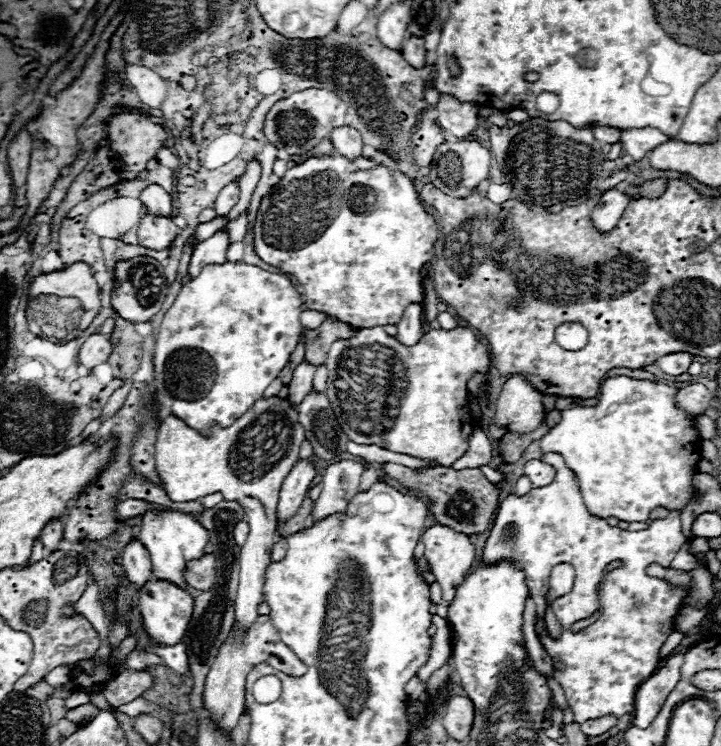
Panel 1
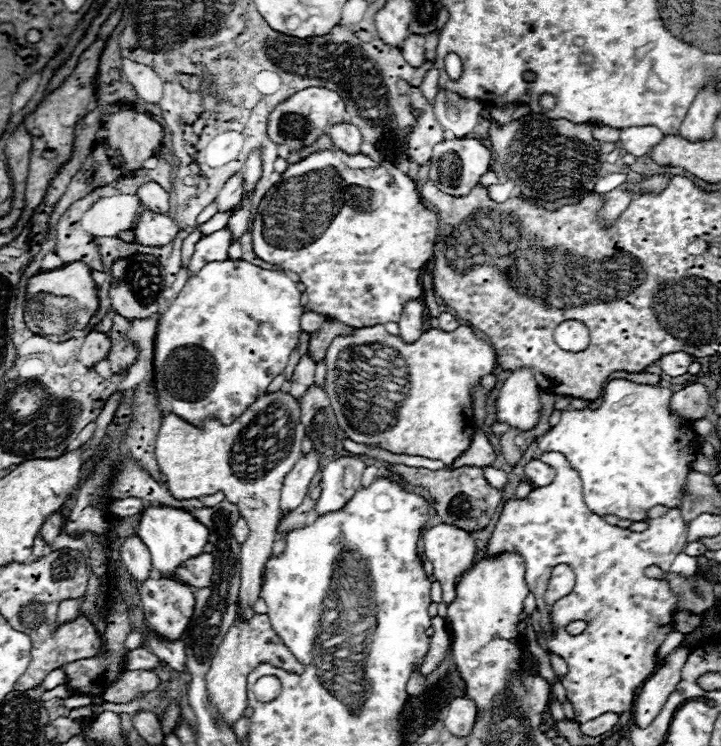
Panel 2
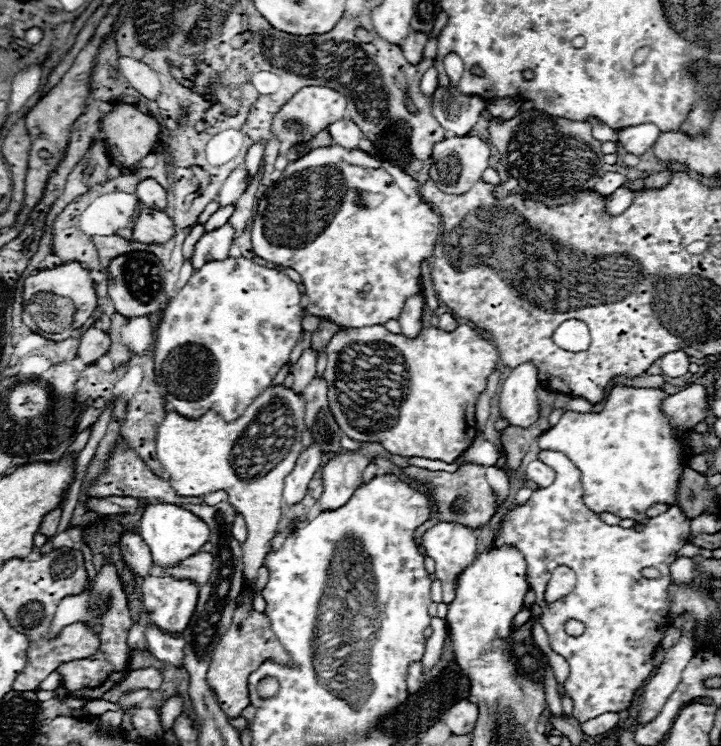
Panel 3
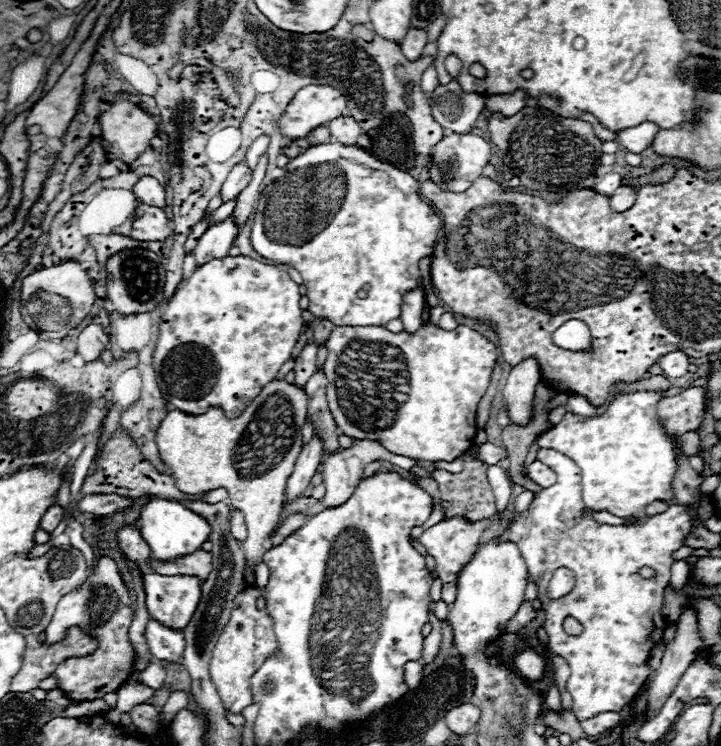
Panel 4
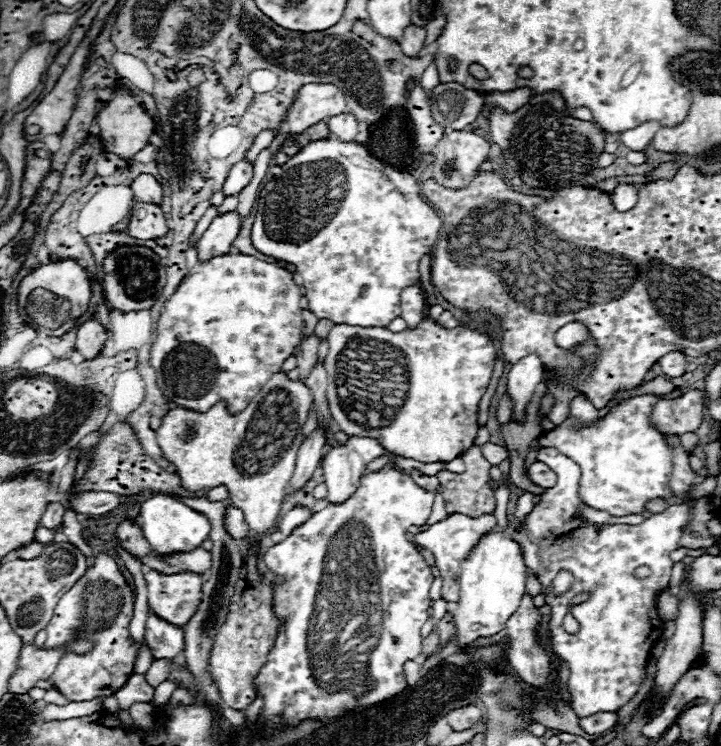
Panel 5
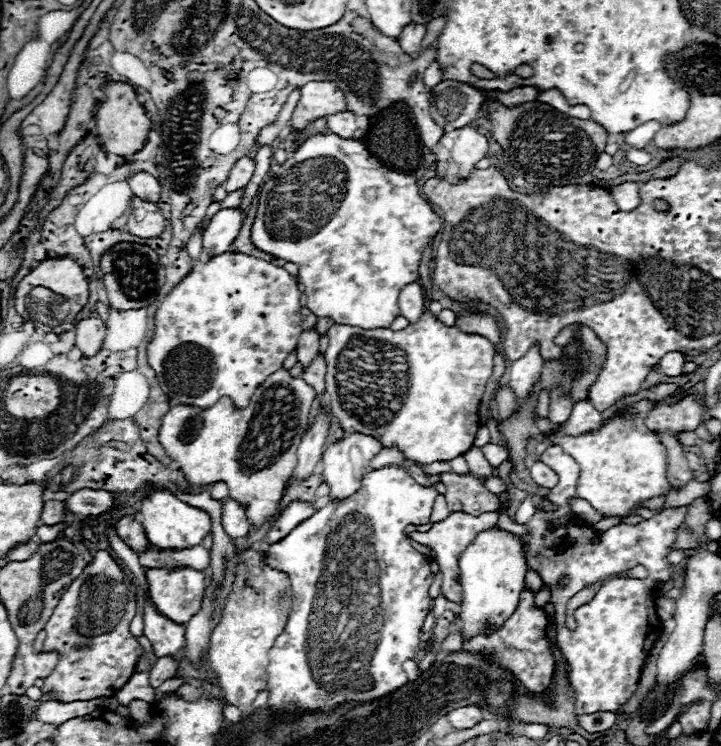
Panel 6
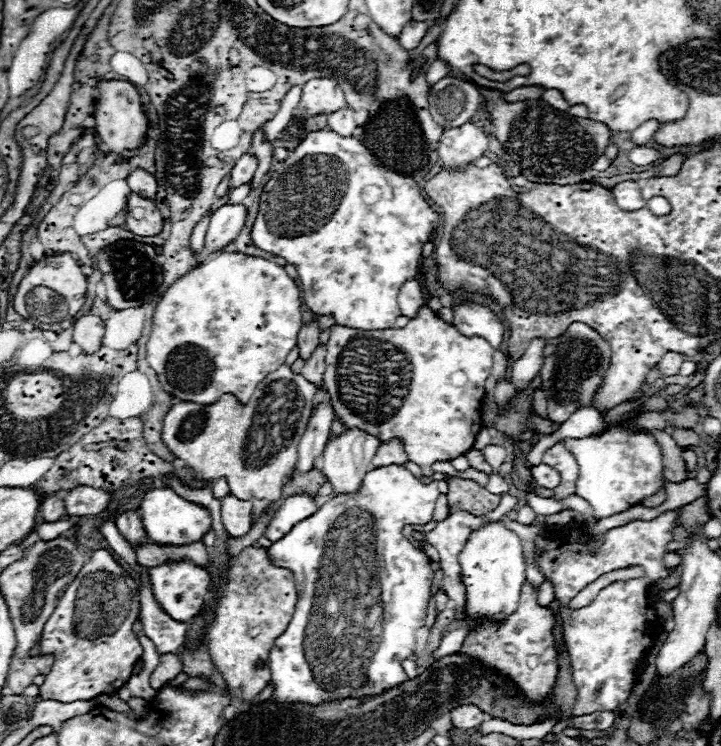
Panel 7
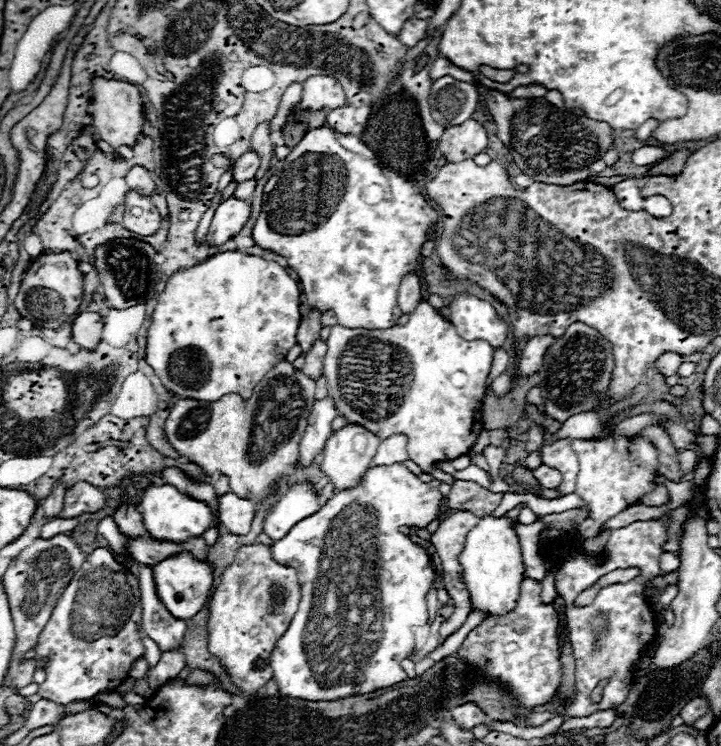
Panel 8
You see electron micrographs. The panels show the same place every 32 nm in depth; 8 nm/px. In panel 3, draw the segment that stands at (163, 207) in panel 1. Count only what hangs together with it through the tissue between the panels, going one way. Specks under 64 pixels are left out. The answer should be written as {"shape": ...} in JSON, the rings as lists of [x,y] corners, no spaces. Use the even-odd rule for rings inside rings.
{"shape":[[[146,178],[136,186],[136,196],[138,200],[148,206],[148,208],[160,208],[162,212],[168,208],[168,200],[166,200],[166,190],[154,180],[154,178]]]}

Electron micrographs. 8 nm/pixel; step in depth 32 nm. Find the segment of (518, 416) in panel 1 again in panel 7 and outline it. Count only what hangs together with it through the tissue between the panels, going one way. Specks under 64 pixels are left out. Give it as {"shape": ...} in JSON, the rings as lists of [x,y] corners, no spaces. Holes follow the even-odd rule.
{"shape":[[[536,338],[528,344],[528,348],[524,350],[524,356],[514,360],[510,366],[510,382],[516,388],[524,388],[542,368],[544,362],[544,346],[546,340],[544,338]]]}

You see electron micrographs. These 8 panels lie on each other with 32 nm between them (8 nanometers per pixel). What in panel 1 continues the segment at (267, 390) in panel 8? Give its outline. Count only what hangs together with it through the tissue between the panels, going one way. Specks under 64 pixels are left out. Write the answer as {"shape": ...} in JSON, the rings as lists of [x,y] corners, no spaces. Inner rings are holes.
{"shape":[[[260,398],[240,420],[228,428],[212,428],[210,436],[202,436],[178,416],[166,416],[158,428],[156,468],[162,484],[174,502],[198,500],[206,494],[222,492],[224,500],[238,502],[250,526],[248,540],[240,556],[240,584],[234,600],[236,626],[248,628],[258,616],[256,606],[264,602],[264,578],[270,564],[270,552],[276,540],[276,514],[280,486],[300,456],[304,428],[298,422],[298,408],[288,398]]]}

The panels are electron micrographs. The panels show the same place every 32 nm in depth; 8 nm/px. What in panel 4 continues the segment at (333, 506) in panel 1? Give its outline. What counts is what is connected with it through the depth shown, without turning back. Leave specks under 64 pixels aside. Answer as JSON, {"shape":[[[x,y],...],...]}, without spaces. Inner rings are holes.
{"shape":[[[352,440],[352,446],[350,448],[342,448],[342,450],[334,450],[328,454],[328,458],[324,460],[322,464],[322,478],[324,478],[324,486],[326,486],[326,496],[322,498],[322,504],[324,506],[340,506],[344,504],[352,494],[354,490],[358,488],[360,480],[364,478],[364,466],[372,460],[390,460],[392,464],[404,468],[404,470],[410,470],[414,466],[419,466],[412,460],[412,458],[404,458],[404,456],[394,456],[390,454],[386,448],[382,448],[376,440]]]}

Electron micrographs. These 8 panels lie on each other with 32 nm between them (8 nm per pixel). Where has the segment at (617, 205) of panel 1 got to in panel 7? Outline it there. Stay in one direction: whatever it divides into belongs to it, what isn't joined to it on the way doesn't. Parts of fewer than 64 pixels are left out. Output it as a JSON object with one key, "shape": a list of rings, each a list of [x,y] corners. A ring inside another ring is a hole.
{"shape":[[[626,180],[626,182],[620,182],[612,188],[612,194],[616,198],[616,204],[622,208],[622,210],[640,210],[642,206],[646,206],[646,200],[642,200],[640,196],[640,188],[638,188],[638,182],[634,180]]]}

